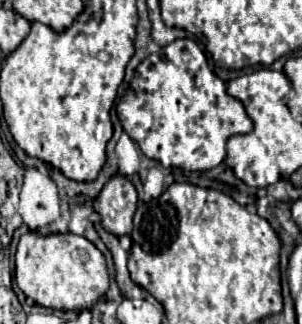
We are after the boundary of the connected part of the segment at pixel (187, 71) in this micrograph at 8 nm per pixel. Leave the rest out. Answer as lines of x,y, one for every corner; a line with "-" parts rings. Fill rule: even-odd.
191,38
173,40
159,52
149,54
137,66
131,86
125,92
125,106
121,98
117,104
117,114
125,132
139,144
139,148
147,158
157,160
165,168
175,166
191,172
203,172
219,166
227,154
225,150
227,140
235,134
247,134
253,130
253,122
243,110
243,104
227,94
225,84
209,68
205,52

